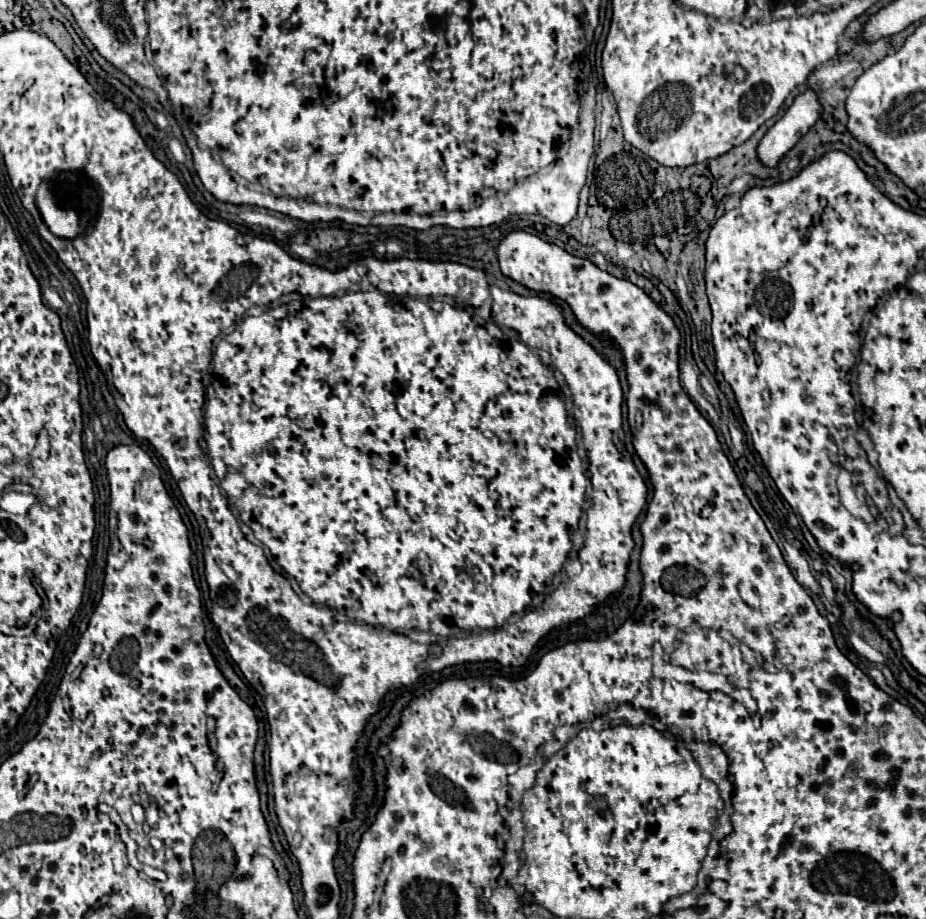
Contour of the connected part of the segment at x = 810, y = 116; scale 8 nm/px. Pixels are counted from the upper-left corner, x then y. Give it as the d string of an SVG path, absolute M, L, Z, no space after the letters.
M807 89L795 97L787 113L765 133L759 143L759 159L767 167L777 167L779 159L809 131L809 127L819 119L823 107L815 89Z

